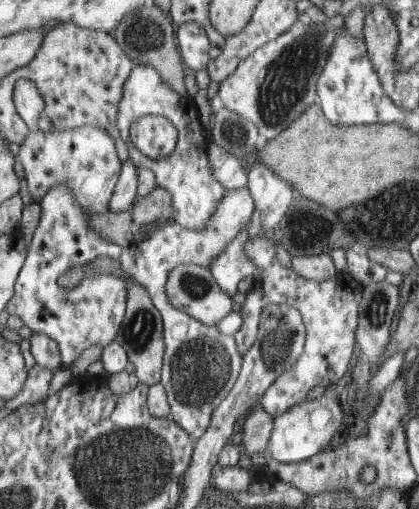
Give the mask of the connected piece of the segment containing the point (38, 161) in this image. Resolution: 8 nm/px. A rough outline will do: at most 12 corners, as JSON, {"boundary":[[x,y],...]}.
{"boundary":[[85,125],[31,126],[19,145],[41,203],[69,184],[83,212],[109,211],[122,168],[113,139]]}

